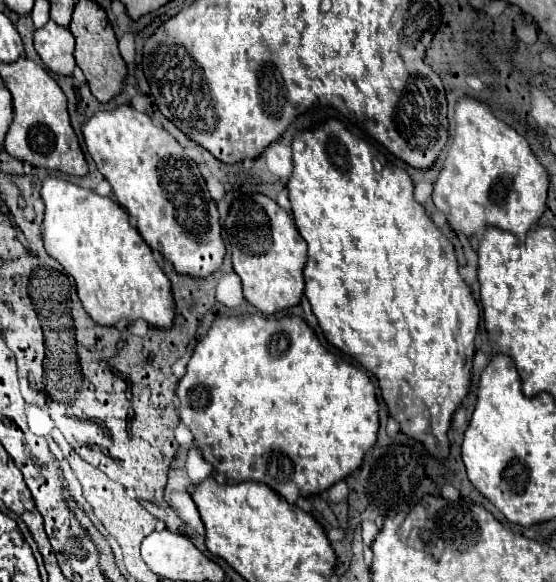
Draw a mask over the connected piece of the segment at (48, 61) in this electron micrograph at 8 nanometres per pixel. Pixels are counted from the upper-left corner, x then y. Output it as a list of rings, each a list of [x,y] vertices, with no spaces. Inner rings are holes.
[[[49,21],[43,29],[35,31],[35,51],[39,53],[43,63],[57,75],[73,75],[73,47],[75,39],[71,31],[55,25],[55,21]]]

